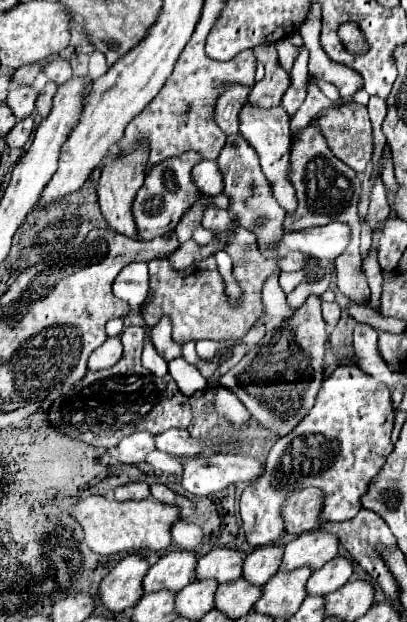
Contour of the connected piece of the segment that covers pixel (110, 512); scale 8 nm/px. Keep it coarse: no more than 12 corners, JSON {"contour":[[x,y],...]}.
{"contour":[[81,500],[71,514],[95,554],[171,546],[177,506]]}

